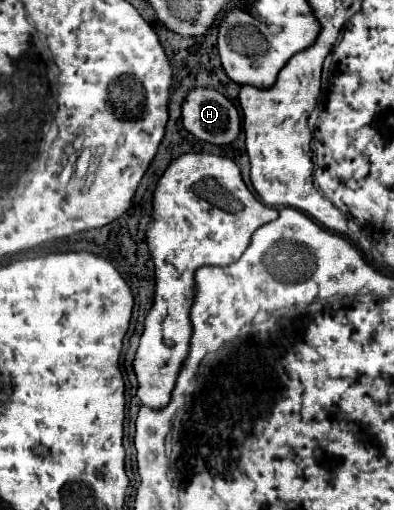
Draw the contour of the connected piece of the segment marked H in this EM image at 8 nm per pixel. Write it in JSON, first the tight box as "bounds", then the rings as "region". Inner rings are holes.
{"bounds":[183,89,241,145],"region":[[[191,89],[183,105],[183,127],[211,145],[229,145],[241,131],[235,105],[215,89]]]}

